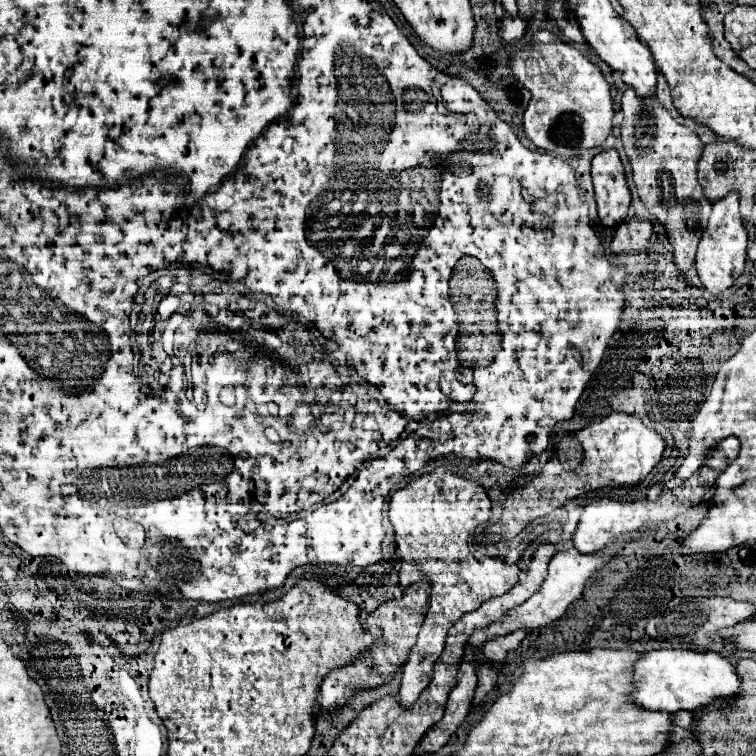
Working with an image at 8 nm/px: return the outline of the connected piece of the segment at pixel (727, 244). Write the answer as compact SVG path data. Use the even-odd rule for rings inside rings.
M728 194L728 198L722 198L720 202L712 204L712 214L696 254L696 272L708 292L720 294L740 278L746 264L746 244L748 244L748 234L740 220L738 194Z

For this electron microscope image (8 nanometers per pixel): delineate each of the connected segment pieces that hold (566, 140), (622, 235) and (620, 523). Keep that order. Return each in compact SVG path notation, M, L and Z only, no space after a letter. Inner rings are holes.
M540 30L532 36L530 48L514 56L510 70L518 78L518 82L524 84L532 94L532 102L528 104L528 110L524 112L524 132L540 150L570 158L576 150L604 148L604 142L612 130L612 116L614 116L610 86L604 80L598 66L586 60L580 54L580 50L576 50L572 44L562 42L554 34Z
M638 220L624 222L624 224L620 224L620 228L616 228L610 250L612 250L612 254L626 254L626 252L640 254L640 252L646 252L650 234L652 234L652 224L650 222L638 222Z
M610 498L592 500L580 516L578 528L574 532L574 548L578 552L600 552L620 536L642 530L646 530L646 500L636 500L636 502L618 502Z

